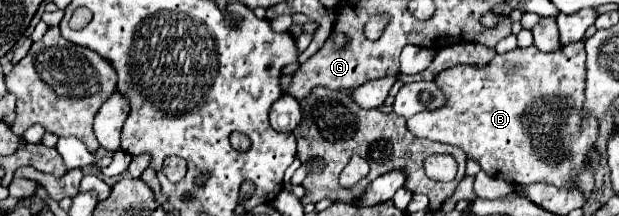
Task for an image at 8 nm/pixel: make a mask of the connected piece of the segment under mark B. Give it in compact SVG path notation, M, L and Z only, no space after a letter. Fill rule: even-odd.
M583 41L565 45L555 53L541 53L535 49L535 45L527 49L513 49L503 55L495 55L485 67L455 65L445 69L445 73L439 73L435 83L447 97L447 105L407 119L407 127L415 137L461 147L465 155L475 159L489 177L503 179L509 185L551 183L555 187L563 187L575 183L577 187L585 189L585 197L589 197L589 191L593 189L593 173L585 163L589 149L599 137L599 131L593 117L581 123L581 107L585 97Z

